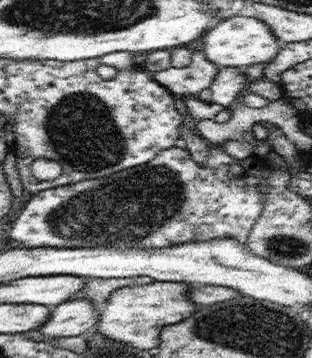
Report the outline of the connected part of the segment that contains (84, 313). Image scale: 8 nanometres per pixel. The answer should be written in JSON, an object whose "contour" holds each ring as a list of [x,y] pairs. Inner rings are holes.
{"contour":[[[86,298],[66,300],[56,306],[49,320],[37,331],[48,337],[74,337],[88,334],[101,316],[95,304]]]}

